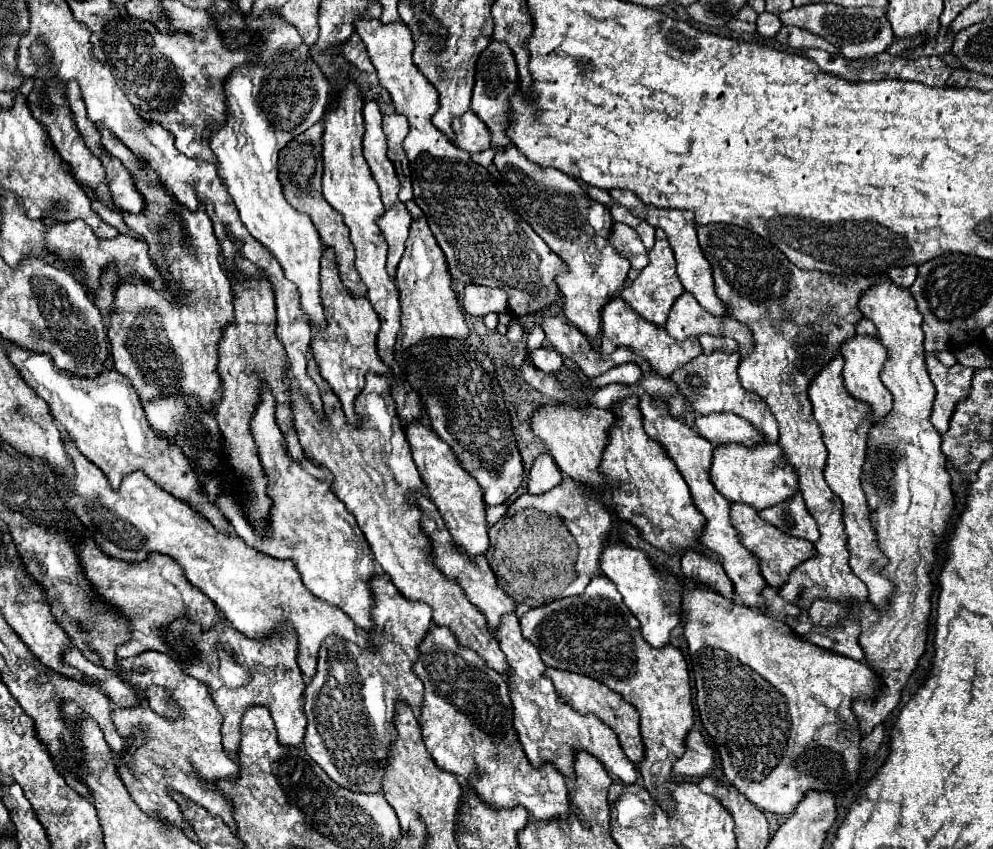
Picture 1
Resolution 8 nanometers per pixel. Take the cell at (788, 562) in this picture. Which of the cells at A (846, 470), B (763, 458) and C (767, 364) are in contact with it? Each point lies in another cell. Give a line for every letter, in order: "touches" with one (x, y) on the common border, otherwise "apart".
A: apart
B: touches (746, 504)
C: touches (799, 564)

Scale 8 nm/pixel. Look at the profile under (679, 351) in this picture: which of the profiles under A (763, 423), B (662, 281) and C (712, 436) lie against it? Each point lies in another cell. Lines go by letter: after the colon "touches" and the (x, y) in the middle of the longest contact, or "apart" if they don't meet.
A: touches (686, 363)
B: touches (638, 313)
C: apart

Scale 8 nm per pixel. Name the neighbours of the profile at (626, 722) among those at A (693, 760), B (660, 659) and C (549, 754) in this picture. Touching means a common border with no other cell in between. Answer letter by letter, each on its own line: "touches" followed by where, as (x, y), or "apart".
A: apart
B: touches (613, 691)
C: touches (588, 713)

